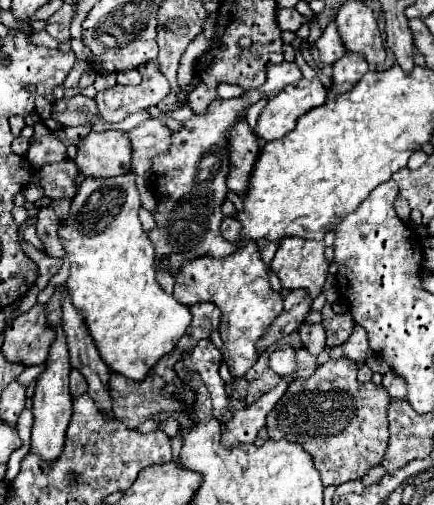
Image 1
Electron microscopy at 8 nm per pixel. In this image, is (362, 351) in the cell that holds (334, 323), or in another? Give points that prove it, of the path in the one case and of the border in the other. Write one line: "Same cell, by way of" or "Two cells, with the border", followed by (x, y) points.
Two cells, with the border (342, 345), (354, 333), (354, 328), (357, 325)

